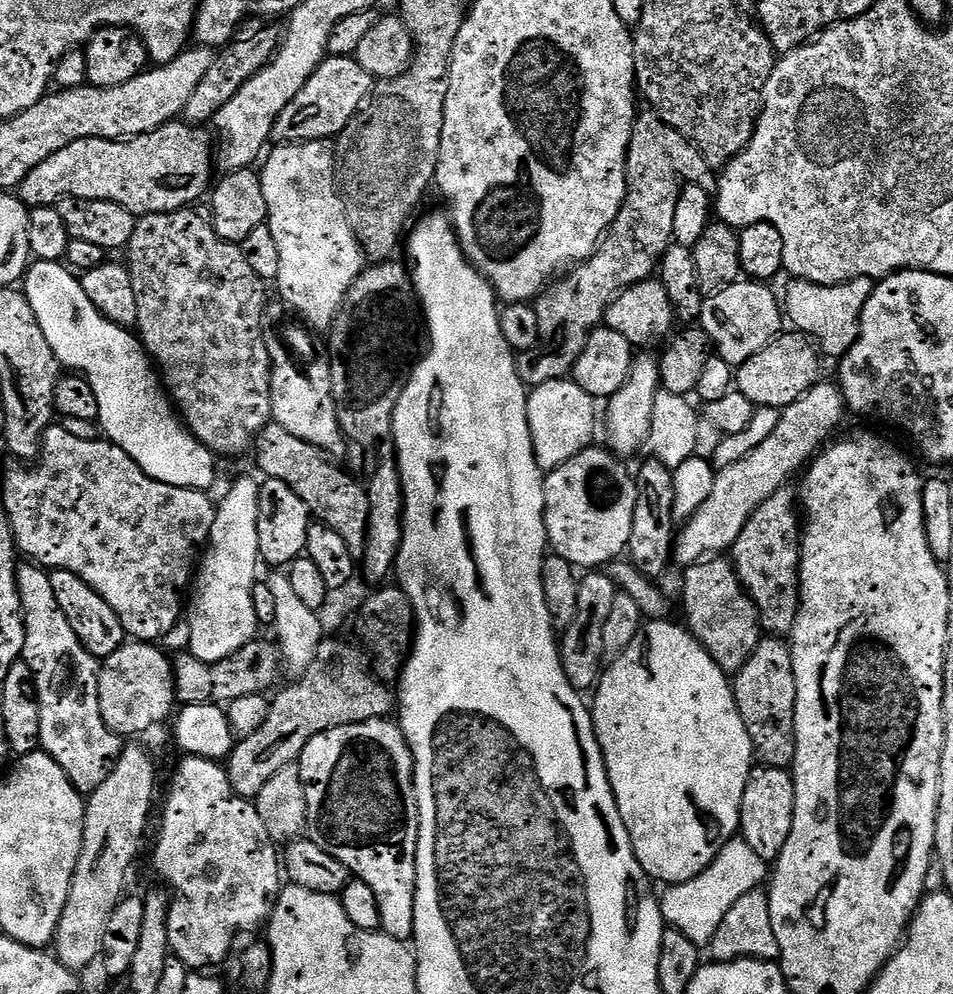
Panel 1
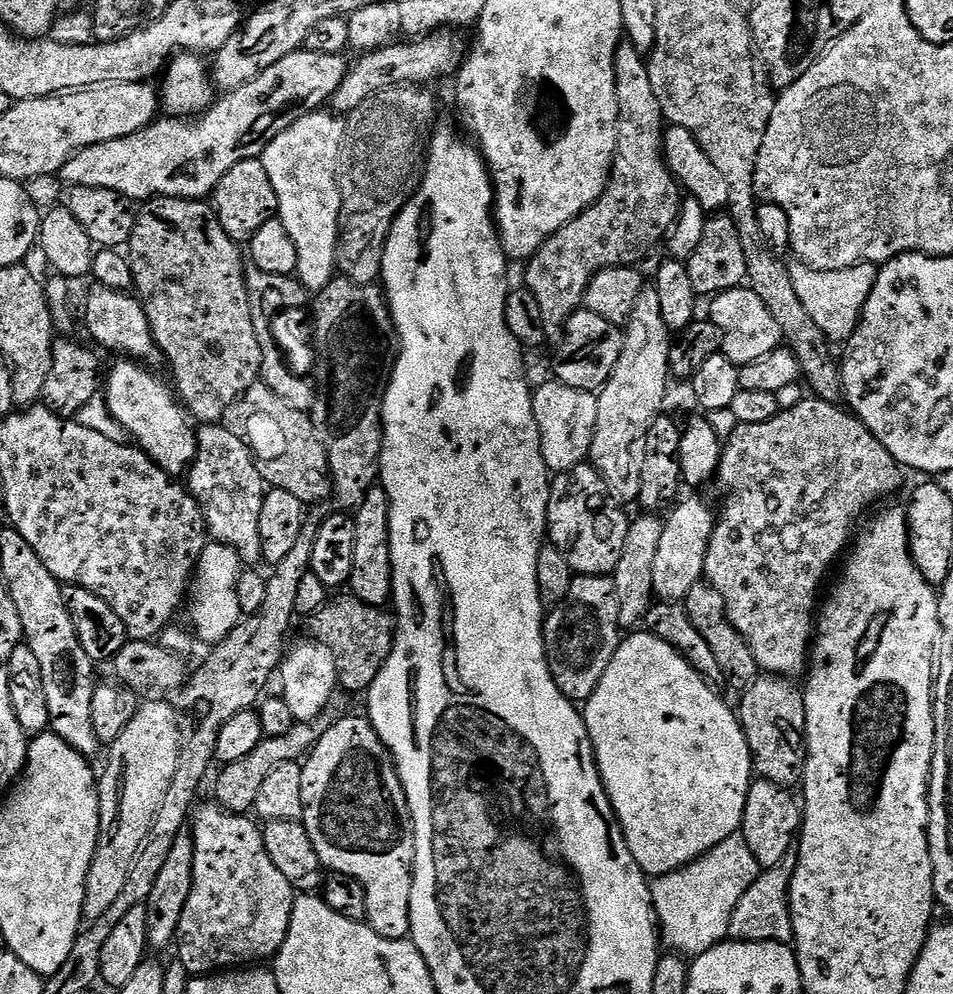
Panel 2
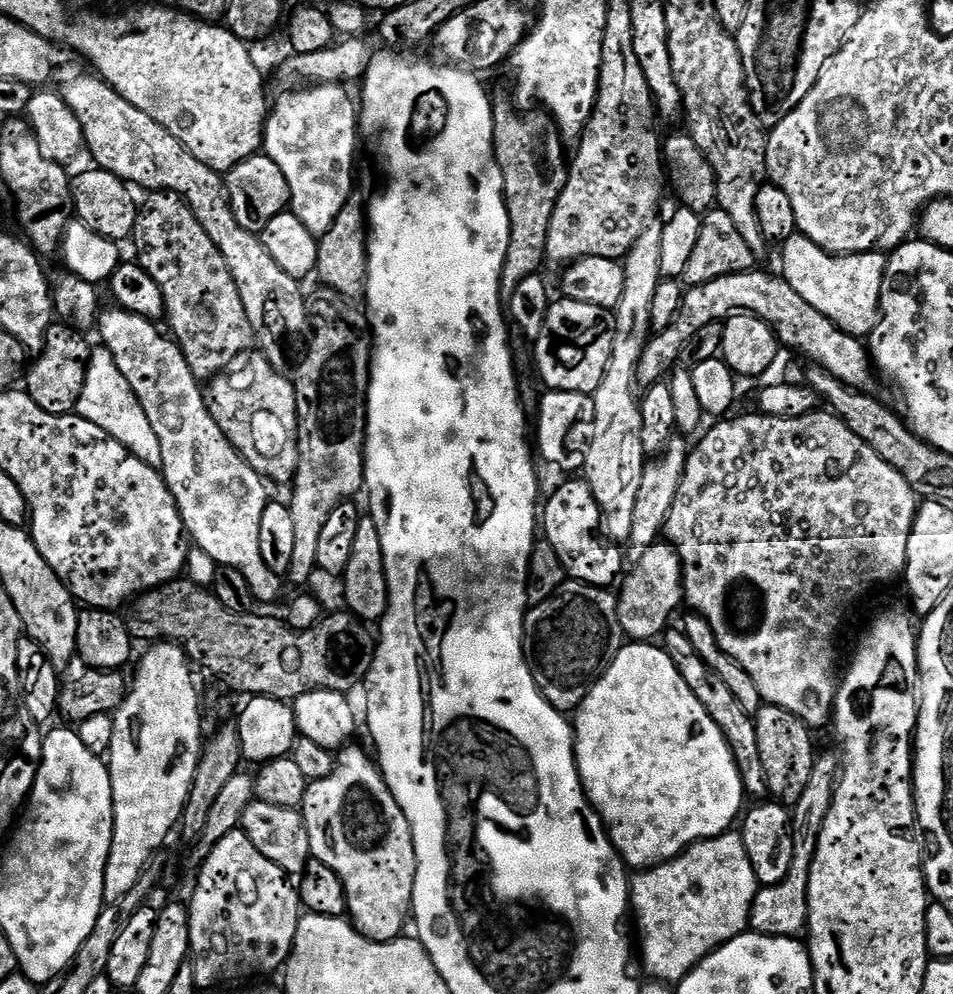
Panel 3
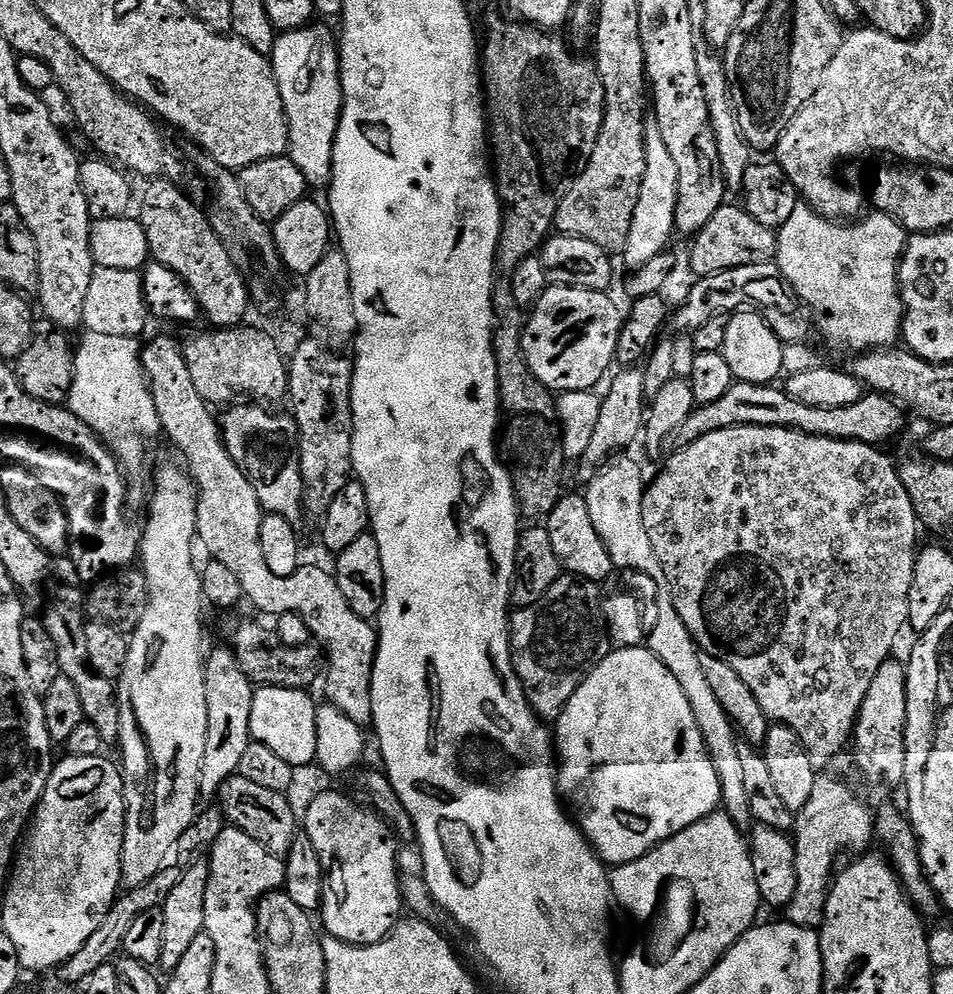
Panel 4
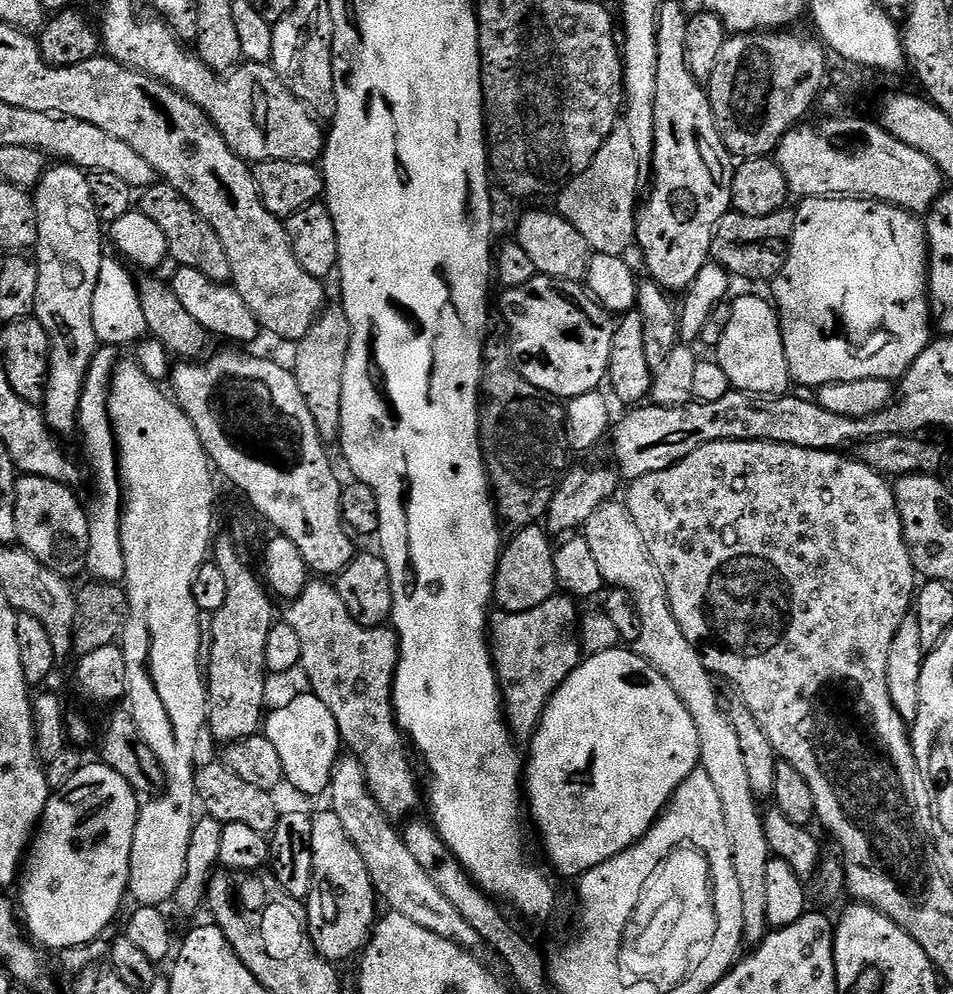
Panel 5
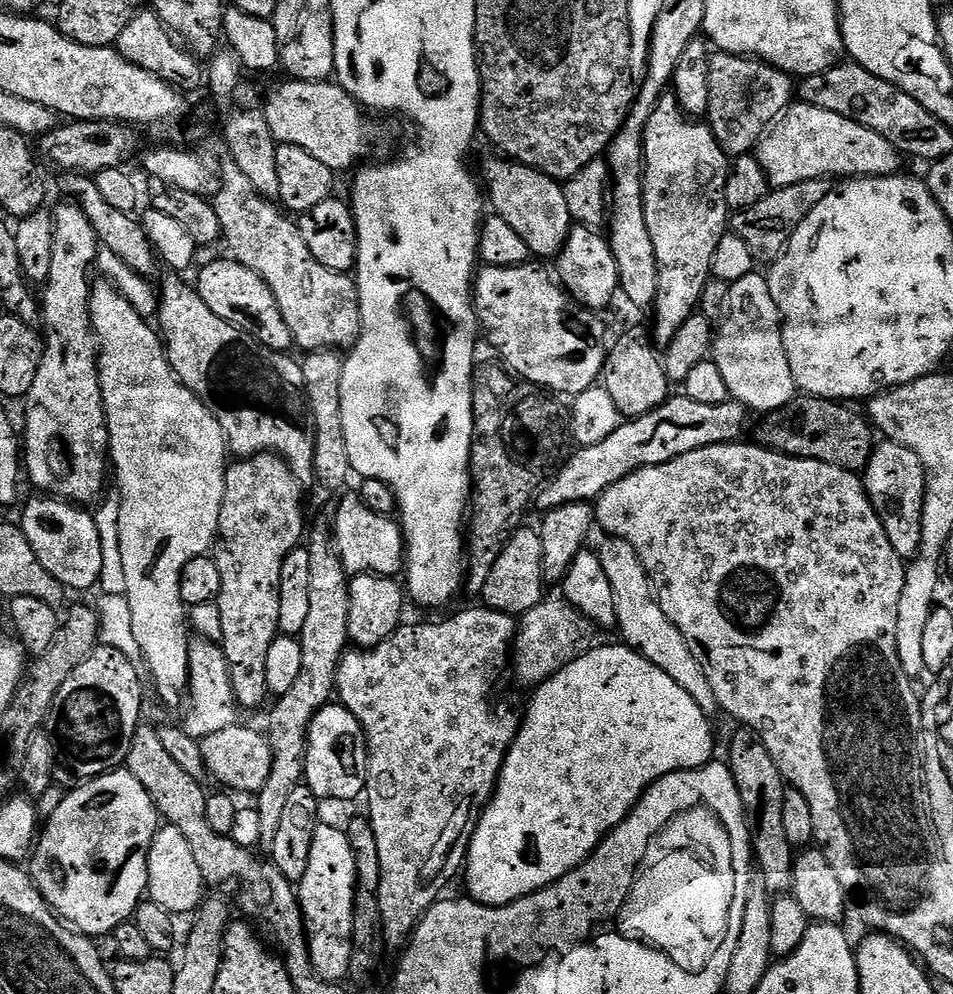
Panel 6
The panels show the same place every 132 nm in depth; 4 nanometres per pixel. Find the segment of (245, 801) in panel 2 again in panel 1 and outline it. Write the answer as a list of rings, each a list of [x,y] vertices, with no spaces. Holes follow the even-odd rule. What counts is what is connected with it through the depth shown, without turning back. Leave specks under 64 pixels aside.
[[[340,639],[322,641],[312,665],[299,673],[289,688],[281,687],[275,693],[276,700],[274,696],[269,703],[266,722],[233,747],[226,767],[230,786],[234,786],[237,796],[255,801],[262,786],[266,786],[282,766],[299,761],[310,738],[338,726],[354,726],[358,722],[382,720],[393,715],[393,689],[376,677],[369,653],[359,643],[347,644]]]

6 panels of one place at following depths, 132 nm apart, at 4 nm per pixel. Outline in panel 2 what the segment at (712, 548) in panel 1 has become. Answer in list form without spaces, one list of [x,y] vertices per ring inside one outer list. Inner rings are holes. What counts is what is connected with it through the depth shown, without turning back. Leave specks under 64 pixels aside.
[[[683,500],[667,513],[662,538],[658,541],[658,555],[654,558],[652,591],[664,602],[683,602],[693,586],[701,583],[706,550],[716,525],[717,513],[711,512],[702,501]]]

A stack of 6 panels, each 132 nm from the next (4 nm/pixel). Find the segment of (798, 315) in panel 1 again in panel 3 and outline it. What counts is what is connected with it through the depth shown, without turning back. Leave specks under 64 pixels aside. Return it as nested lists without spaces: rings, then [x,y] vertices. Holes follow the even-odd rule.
[[[795,235],[783,241],[784,272],[783,279],[814,310],[822,310],[844,332],[852,336],[867,338],[874,326],[880,321],[880,295],[884,271],[888,265],[888,256],[883,251],[854,252],[851,254],[833,254],[810,242],[808,236]]]

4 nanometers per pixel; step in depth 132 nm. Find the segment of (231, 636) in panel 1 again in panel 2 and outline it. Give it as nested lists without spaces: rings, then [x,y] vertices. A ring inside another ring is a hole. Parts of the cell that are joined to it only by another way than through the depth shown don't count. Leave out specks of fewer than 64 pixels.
[[[205,543],[190,581],[192,624],[197,641],[205,640],[208,646],[220,644],[242,619],[238,606],[238,578],[242,571],[240,555],[228,544]]]

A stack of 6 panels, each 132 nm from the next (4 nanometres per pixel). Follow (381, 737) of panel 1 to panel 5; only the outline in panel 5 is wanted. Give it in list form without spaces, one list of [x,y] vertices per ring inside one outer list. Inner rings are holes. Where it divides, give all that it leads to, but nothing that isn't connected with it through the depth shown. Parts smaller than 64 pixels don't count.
[[[325,810],[312,816],[312,857],[314,858],[312,892],[306,901],[310,938],[316,949],[328,960],[333,962],[348,960],[352,955],[355,957],[363,953],[378,923],[378,915],[376,916],[378,897],[376,887],[372,885],[372,879],[366,870],[366,862],[362,860],[362,854],[346,834],[346,826],[342,826],[342,818],[338,818],[336,812]]]

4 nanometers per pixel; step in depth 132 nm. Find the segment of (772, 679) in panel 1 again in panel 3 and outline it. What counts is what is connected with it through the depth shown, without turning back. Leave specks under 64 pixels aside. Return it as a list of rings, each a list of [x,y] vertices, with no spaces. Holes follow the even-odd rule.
[[[764,704],[755,713],[754,719],[758,730],[758,754],[762,754],[762,767],[766,769],[771,799],[785,806],[795,806],[798,798],[802,798],[802,794],[806,794],[806,790],[812,787],[814,773],[818,768],[816,748],[812,745],[813,733],[802,722],[802,718],[773,704]]]

